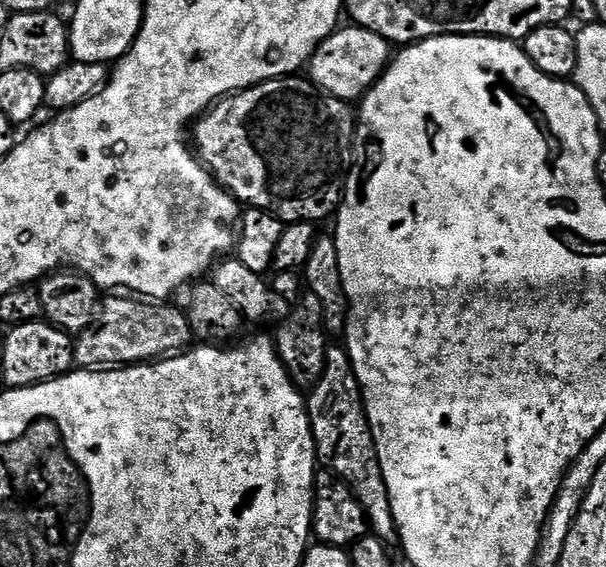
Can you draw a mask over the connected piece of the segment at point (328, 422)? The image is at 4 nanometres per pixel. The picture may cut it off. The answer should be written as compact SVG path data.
M331 345L327 349L322 379L308 394L308 409L314 446L321 465L341 478L354 491L355 498L390 498L370 431L366 406L362 403L362 389L354 375L350 355L341 345Z

